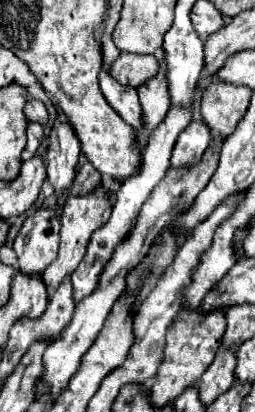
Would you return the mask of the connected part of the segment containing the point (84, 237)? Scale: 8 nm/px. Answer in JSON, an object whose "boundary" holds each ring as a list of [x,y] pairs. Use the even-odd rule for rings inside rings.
{"boundary":[[[97,186],[87,196],[67,196],[65,206],[63,206],[63,212],[61,212],[61,244],[59,244],[59,256],[43,272],[43,280],[45,280],[45,284],[49,288],[57,288],[67,274],[75,272],[75,268],[79,266],[79,262],[85,256],[85,250],[87,250],[87,244],[89,244],[91,234],[97,228],[101,228],[109,220],[109,216],[111,216],[111,196],[105,196],[105,186]]]}

